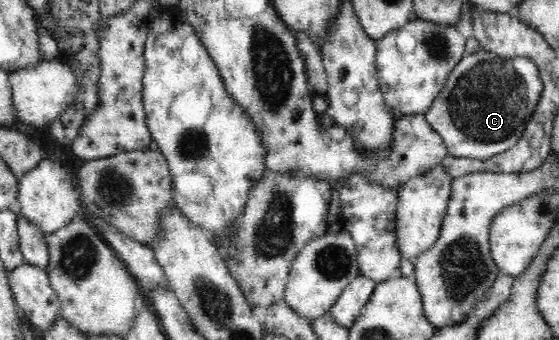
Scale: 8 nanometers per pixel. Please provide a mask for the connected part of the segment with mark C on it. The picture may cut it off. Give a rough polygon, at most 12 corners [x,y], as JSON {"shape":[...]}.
{"shape":[[481,50],[425,118],[449,155],[517,144],[542,90],[533,61]]}

